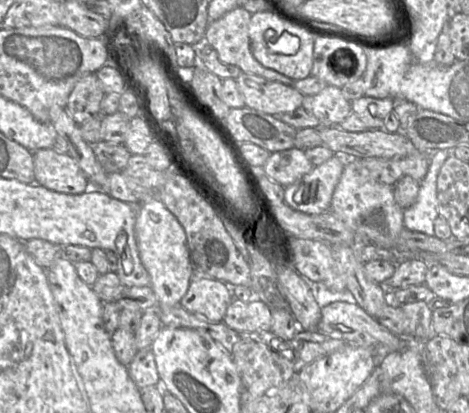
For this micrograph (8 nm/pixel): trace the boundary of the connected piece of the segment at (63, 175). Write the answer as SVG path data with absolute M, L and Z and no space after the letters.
M39 149L33 152L36 183L59 193L82 194L90 189L90 182L76 161L68 154L59 154L53 149Z

